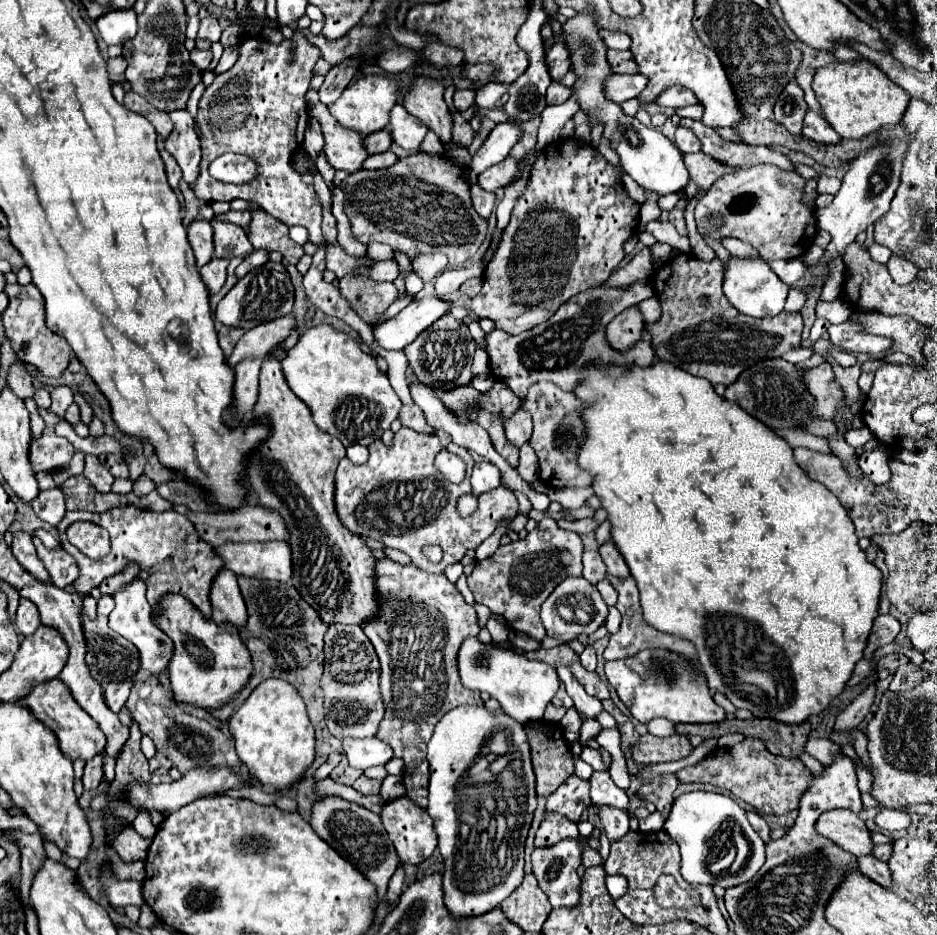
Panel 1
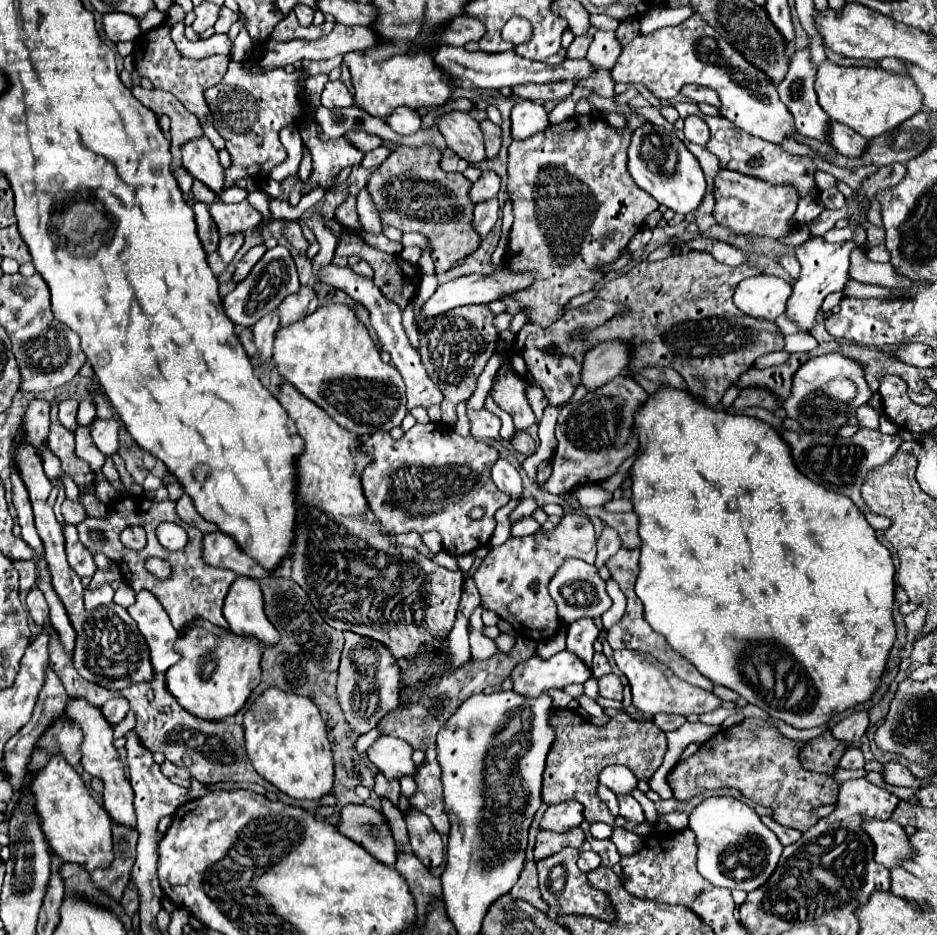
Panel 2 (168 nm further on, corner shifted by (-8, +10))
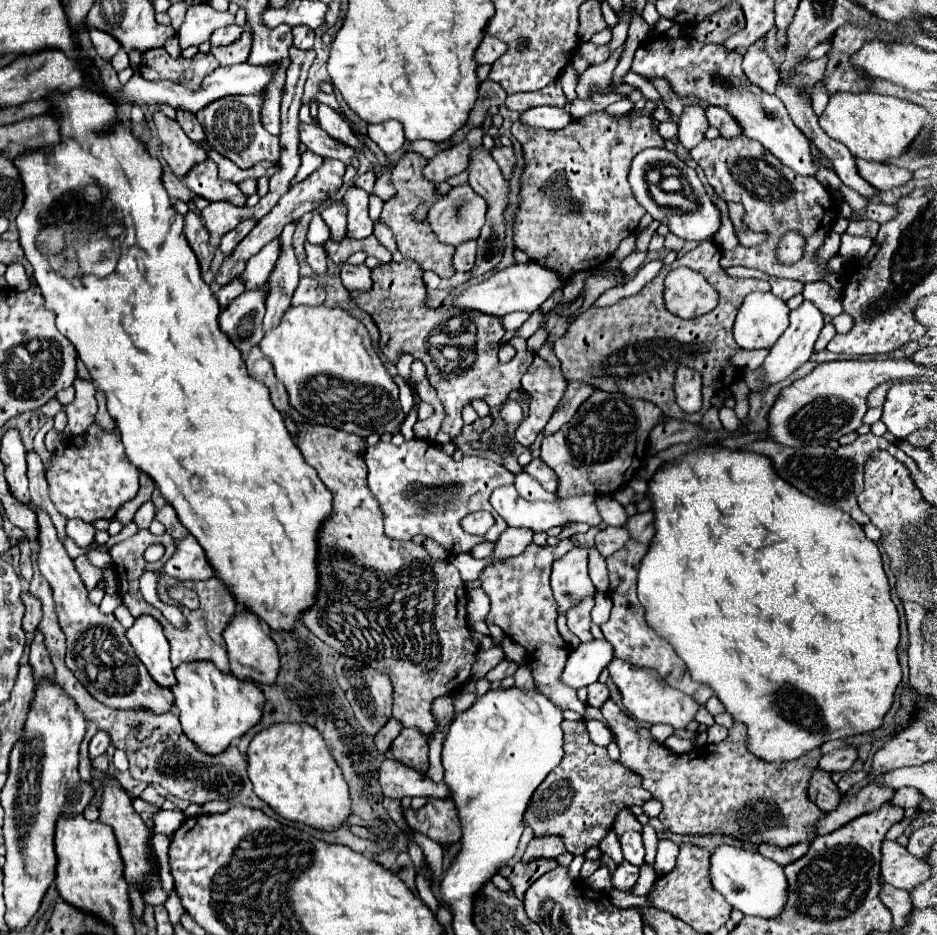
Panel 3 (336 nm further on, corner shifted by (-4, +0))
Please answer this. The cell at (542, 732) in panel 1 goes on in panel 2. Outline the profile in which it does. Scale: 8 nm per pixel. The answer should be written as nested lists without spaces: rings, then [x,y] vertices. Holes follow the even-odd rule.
[[[553,710],[551,724],[555,726],[557,740],[547,756],[547,766],[543,774],[543,790],[541,800],[547,806],[561,804],[567,800],[577,800],[583,804],[583,818],[587,822],[605,822],[613,824],[615,818],[611,816],[609,808],[597,794],[599,786],[599,772],[609,764],[623,764],[627,766],[637,780],[651,780],[655,770],[663,762],[663,754],[667,748],[665,732],[655,726],[655,722],[635,722],[627,714],[619,712],[611,718],[611,722],[603,728],[597,728],[587,718],[583,718],[575,710]]]

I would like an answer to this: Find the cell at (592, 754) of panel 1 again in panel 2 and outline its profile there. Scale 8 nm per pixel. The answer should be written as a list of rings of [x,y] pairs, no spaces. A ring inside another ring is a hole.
[[[607,766],[599,774],[599,782],[607,786],[611,792],[615,792],[617,796],[633,794],[633,790],[637,788],[637,778],[625,766]]]

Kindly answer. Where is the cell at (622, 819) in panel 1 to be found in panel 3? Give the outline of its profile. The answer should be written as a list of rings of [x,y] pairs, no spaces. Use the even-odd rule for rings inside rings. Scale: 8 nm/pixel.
[[[623,860],[623,864],[617,864],[617,870],[613,872],[613,888],[621,890],[621,892],[629,892],[633,888],[633,884],[639,878],[639,868],[635,868],[633,864],[627,864],[627,860]]]

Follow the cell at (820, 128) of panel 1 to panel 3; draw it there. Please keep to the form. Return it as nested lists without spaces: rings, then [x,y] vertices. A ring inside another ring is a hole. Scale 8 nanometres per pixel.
[[[855,158],[855,162],[857,162],[859,176],[877,190],[891,190],[911,180],[911,172],[903,168],[899,170],[889,164],[879,164],[879,162],[869,162],[869,160],[859,160],[859,158]]]

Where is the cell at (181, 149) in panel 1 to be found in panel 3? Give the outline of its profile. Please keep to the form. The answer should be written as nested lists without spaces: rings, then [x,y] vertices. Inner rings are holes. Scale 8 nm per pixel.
[[[209,158],[203,164],[195,164],[195,168],[191,168],[191,172],[187,172],[183,182],[197,196],[201,196],[201,198],[205,198],[209,202],[231,202],[235,206],[245,204],[245,196],[241,194],[237,184],[227,182],[227,180],[225,182],[219,180],[217,164],[213,160],[209,160]]]

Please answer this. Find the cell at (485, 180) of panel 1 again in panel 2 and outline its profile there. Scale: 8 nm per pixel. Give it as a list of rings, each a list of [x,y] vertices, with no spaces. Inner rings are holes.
[[[483,172],[481,178],[471,186],[469,200],[473,204],[487,202],[497,196],[497,190],[499,190],[499,176],[495,176],[495,172]]]

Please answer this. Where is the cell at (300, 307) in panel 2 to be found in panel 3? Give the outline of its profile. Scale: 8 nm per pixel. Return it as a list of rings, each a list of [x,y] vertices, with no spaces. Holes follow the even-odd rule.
[[[301,278],[299,286],[291,298],[291,306],[321,306],[325,300],[325,288],[319,280]]]

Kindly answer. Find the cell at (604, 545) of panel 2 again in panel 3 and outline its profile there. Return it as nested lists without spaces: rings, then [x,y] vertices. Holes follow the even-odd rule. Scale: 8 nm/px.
[[[607,526],[603,530],[597,532],[595,536],[595,546],[599,550],[599,554],[603,558],[615,554],[619,548],[625,546],[625,542],[629,540],[629,534],[625,528],[613,528],[613,526]]]

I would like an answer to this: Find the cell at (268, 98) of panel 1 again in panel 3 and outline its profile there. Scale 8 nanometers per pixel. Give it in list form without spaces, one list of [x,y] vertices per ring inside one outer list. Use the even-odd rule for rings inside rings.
[[[265,92],[253,94],[253,96],[225,96],[223,100],[213,100],[211,104],[207,104],[207,108],[203,108],[203,112],[197,112],[197,120],[205,130],[209,146],[213,150],[217,150],[219,154],[223,154],[225,158],[229,158],[231,162],[235,162],[239,168],[251,168],[263,160],[267,160],[267,162],[279,160],[279,138],[271,136],[261,124],[263,100],[265,100]]]

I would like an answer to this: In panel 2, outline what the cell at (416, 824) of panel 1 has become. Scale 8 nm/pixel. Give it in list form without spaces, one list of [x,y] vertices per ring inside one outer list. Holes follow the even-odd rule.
[[[409,810],[405,814],[409,828],[409,842],[415,856],[423,862],[425,868],[437,868],[443,862],[443,842],[439,832],[433,828],[431,820],[417,810]]]

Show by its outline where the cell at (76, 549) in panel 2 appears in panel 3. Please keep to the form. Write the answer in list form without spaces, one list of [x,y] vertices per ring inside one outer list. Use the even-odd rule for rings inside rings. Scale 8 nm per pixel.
[[[77,556],[77,558],[73,560],[73,564],[75,564],[75,568],[77,568],[77,572],[79,572],[79,576],[81,576],[81,580],[83,580],[83,584],[85,584],[87,590],[91,590],[91,588],[95,588],[95,586],[99,584],[99,580],[101,580],[101,570],[95,568],[95,566],[87,560],[87,556]]]

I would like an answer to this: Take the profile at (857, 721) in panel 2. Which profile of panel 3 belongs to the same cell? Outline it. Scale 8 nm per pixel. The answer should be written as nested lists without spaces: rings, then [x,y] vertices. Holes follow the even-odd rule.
[[[849,744],[845,748],[837,748],[829,754],[823,754],[823,758],[819,760],[819,766],[827,772],[843,772],[843,770],[849,770],[855,760],[857,760],[857,746]]]

